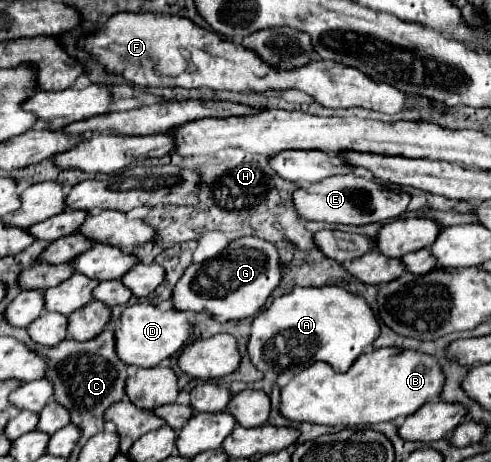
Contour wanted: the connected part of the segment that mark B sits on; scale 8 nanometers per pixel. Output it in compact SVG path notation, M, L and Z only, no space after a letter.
M379 348L365 356L343 374L333 372L325 362L313 362L281 388L279 412L291 422L311 422L325 426L361 426L405 418L419 410L429 398L439 396L443 372L433 356L421 352L401 352Z

